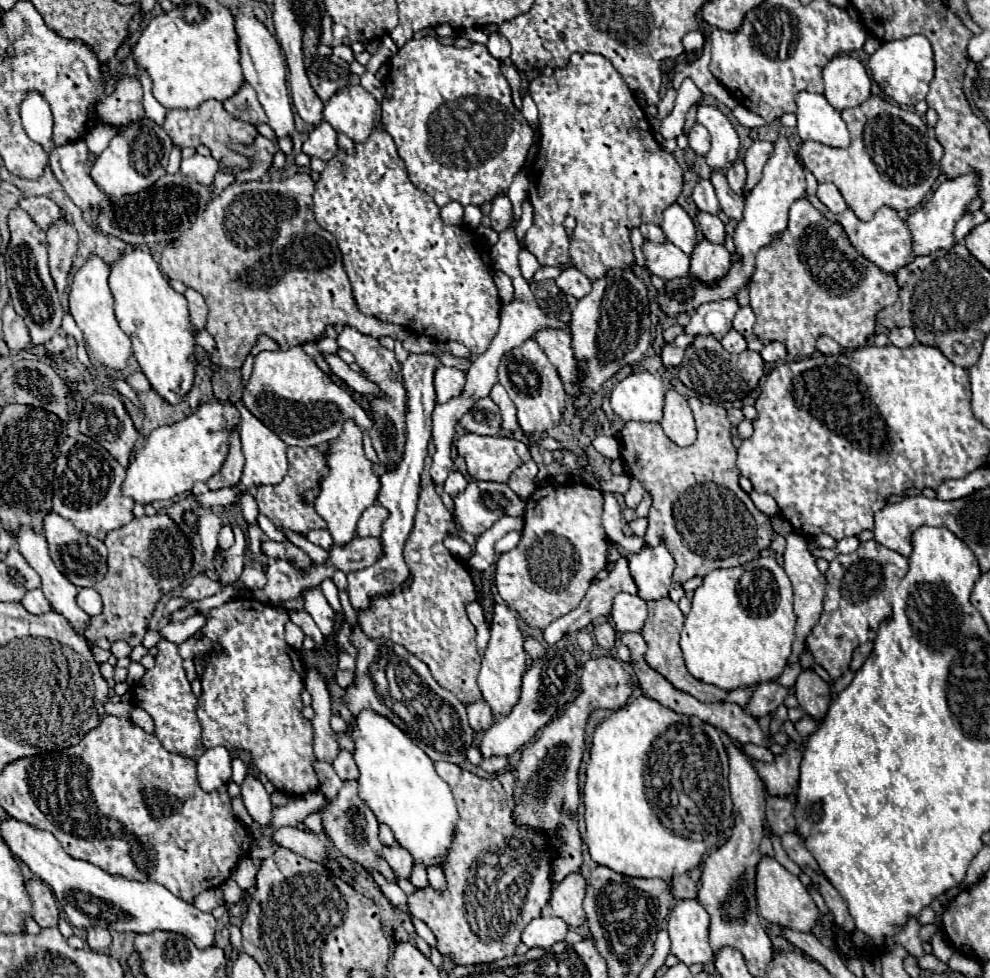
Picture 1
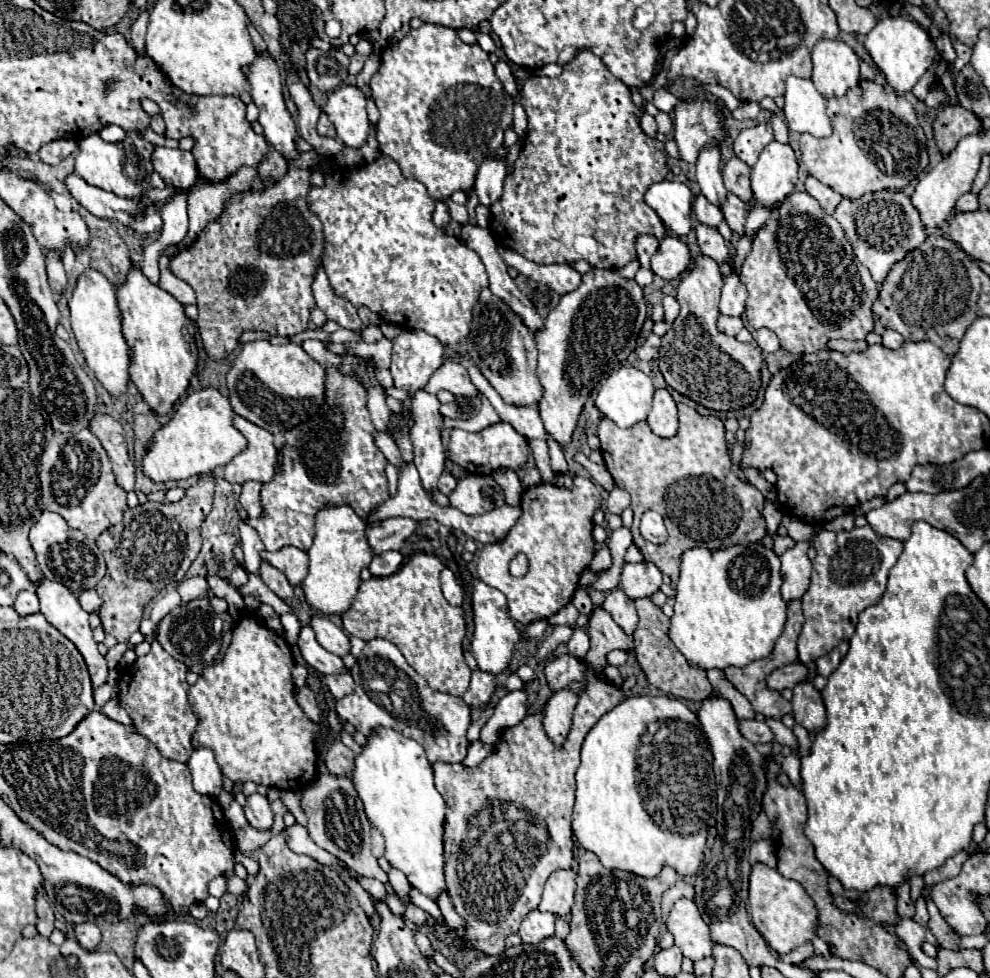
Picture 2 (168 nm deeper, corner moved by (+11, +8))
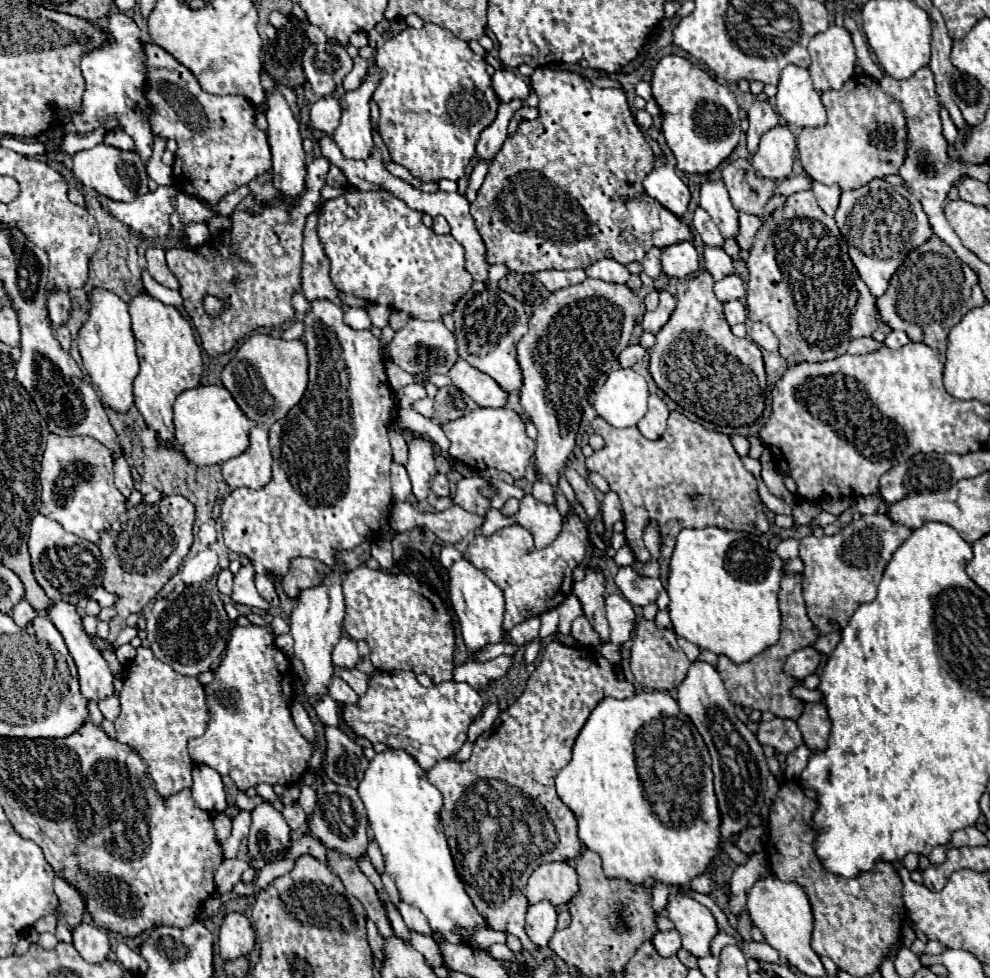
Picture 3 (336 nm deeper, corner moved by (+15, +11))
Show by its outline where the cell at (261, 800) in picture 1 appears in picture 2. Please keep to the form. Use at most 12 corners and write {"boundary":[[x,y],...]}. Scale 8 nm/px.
{"boundary":[[258,792],[244,804],[250,826],[270,830],[274,814]]}

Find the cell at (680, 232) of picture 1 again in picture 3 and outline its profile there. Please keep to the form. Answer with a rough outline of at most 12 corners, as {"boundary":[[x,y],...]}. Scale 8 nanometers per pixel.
{"boundary":[[672,163],[644,179],[644,191],[676,217],[690,191]]}

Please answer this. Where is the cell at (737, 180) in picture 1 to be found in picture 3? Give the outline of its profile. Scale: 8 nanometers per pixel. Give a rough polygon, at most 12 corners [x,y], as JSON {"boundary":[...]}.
{"boundary":[[746,159],[722,165],[736,211],[762,217],[776,183]]}

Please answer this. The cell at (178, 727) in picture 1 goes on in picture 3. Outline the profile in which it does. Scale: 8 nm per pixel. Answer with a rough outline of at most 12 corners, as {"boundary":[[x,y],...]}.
{"boundary":[[152,649],[124,671],[116,739],[160,795],[192,785],[204,687]]}

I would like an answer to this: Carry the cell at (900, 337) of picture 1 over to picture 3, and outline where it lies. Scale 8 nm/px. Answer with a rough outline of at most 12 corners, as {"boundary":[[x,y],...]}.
{"boundary":[[890,331],[884,345],[890,349],[906,345],[910,339],[904,331]]}

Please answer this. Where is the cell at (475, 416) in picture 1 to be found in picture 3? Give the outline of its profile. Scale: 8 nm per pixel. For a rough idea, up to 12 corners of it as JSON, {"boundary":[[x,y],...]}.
{"boundary":[[442,387],[434,401],[434,417],[458,419],[468,403],[454,387]]}

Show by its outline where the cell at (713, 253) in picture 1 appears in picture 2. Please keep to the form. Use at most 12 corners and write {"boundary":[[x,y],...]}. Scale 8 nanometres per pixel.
{"boundary":[[700,256],[662,336],[666,384],[708,410],[746,408],[762,350],[716,328],[722,278]]}

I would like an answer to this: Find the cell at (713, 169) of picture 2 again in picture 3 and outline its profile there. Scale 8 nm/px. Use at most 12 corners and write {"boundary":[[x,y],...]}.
{"boundary":[[720,179],[700,187],[700,207],[724,237],[736,237],[738,211]]}

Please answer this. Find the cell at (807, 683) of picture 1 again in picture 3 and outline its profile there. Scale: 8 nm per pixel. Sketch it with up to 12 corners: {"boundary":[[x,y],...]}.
{"boundary":[[804,703],[796,723],[812,751],[826,749],[832,723],[822,703]]}

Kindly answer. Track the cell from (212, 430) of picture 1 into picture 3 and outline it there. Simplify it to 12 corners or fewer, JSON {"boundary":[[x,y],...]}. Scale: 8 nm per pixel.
{"boundary":[[218,385],[180,393],[174,445],[192,465],[248,447],[248,419]]}

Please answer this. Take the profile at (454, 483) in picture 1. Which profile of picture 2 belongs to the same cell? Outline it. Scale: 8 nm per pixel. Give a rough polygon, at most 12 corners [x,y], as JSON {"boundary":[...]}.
{"boundary":[[444,472],[438,490],[448,496],[456,488],[456,478]]}

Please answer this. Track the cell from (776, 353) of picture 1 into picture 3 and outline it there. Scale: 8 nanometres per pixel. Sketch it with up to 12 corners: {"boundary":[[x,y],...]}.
{"boundary":[[754,323],[750,337],[766,351],[778,351],[778,339],[764,323]]}

